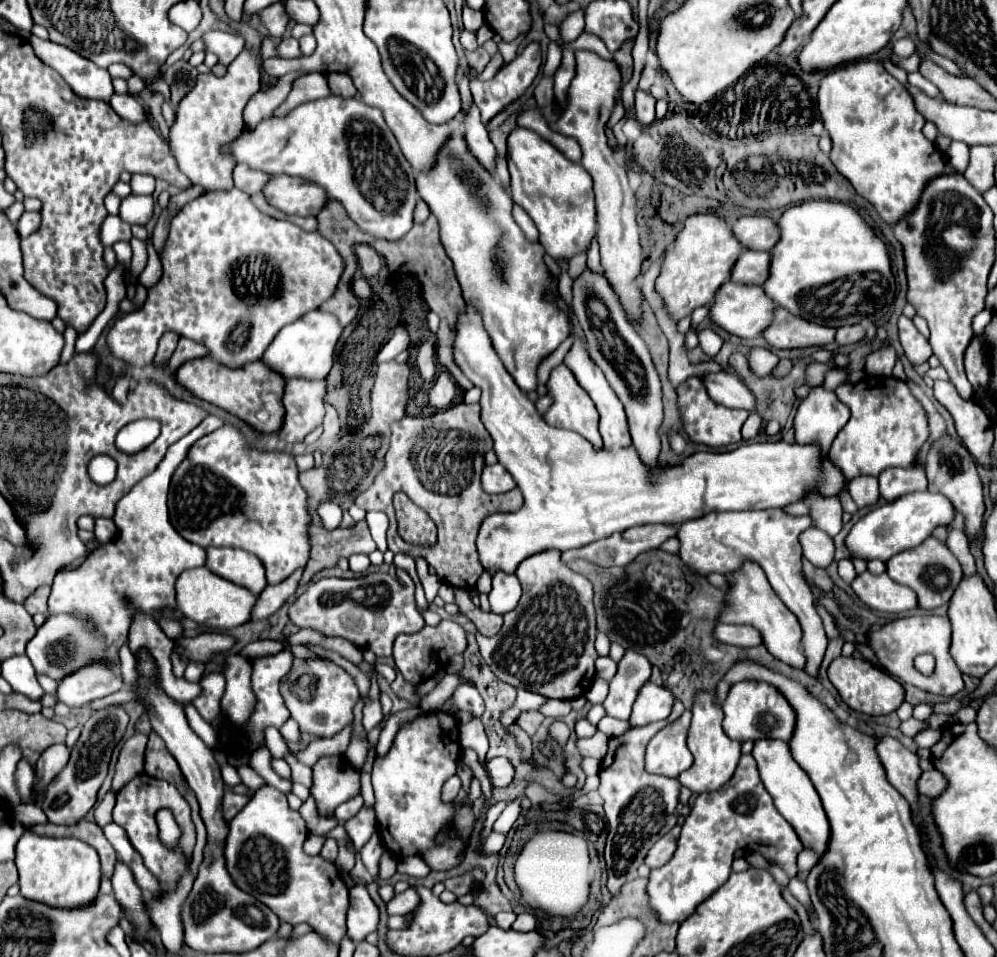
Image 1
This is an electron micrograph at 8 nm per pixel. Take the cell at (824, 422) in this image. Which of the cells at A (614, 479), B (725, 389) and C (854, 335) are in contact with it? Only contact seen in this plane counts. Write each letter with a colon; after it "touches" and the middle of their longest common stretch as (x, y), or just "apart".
A: touches (812, 445)
B: apart
C: apart

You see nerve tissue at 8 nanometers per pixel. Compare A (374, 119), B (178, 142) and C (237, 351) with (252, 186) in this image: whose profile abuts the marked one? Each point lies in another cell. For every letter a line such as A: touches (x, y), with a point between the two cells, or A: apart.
A: touches (254, 169)
B: touches (231, 175)
C: touches (241, 190)

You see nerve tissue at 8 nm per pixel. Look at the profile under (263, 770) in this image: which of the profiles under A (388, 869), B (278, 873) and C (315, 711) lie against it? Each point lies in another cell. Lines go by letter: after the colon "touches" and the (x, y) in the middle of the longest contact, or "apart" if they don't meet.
A: apart
B: touches (275, 787)
C: apart

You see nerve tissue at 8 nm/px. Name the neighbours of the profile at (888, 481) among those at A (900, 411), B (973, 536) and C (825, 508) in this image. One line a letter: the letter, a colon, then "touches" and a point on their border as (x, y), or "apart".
A: touches (898, 467)
B: touches (927, 480)
C: apart

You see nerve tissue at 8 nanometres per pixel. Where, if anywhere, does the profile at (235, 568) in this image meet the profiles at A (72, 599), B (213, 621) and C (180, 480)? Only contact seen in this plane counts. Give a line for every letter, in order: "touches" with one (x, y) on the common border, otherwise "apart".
A: touches (205, 556)
B: touches (230, 581)
C: touches (244, 551)

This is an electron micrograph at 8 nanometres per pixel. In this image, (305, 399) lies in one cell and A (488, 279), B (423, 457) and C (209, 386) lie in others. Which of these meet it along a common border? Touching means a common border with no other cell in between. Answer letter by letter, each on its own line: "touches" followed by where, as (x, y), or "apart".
A: apart
B: apart
C: touches (283, 408)

